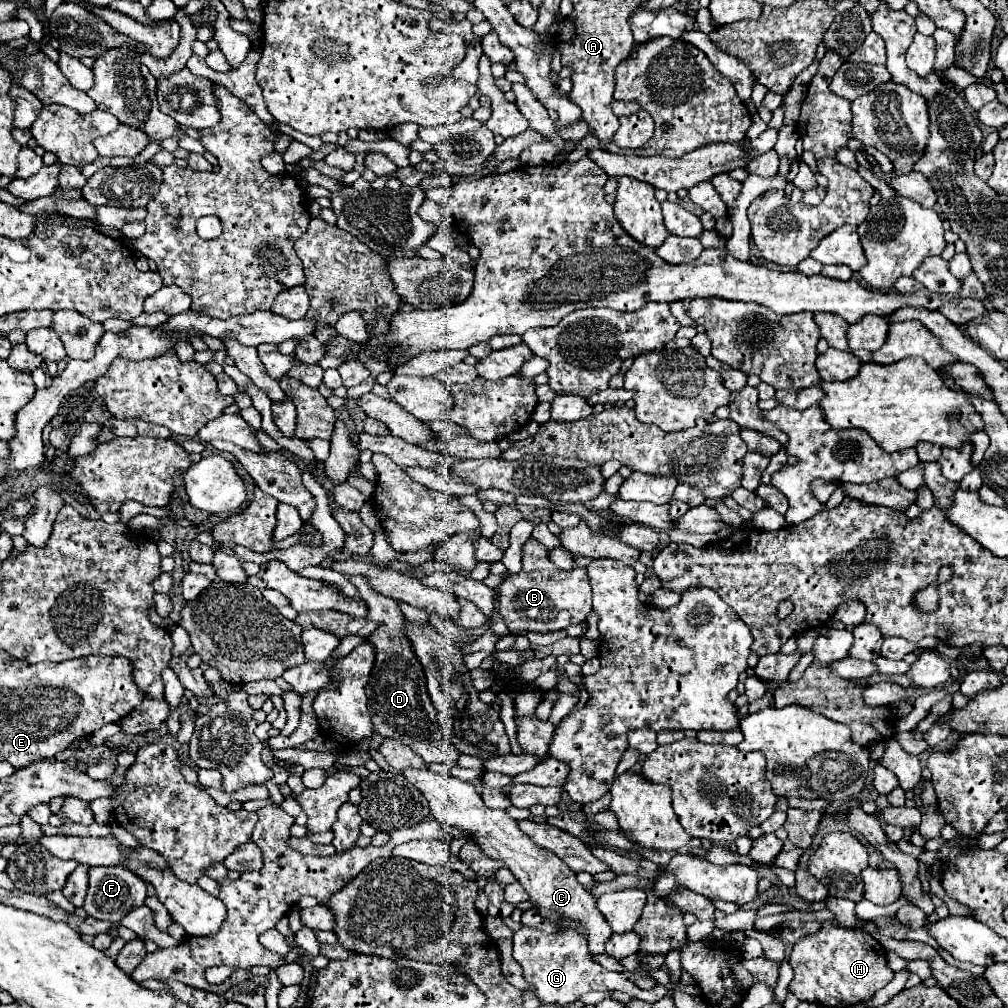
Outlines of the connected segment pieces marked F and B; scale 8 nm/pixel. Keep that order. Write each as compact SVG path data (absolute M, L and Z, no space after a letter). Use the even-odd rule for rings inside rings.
M118 866L90 868L90 888L84 902L84 910L88 912L88 916L98 920L120 920L132 908L142 906L144 900L146 900L146 882L142 882L142 878L138 878L130 870L122 866L120 868Z
M530 538L524 544L522 570L516 576L506 576L498 590L498 608L510 632L566 630L572 624L582 624L592 610L592 588L586 576L586 568L578 566L578 570L560 570L554 566L554 562L550 562L548 548L536 538Z

